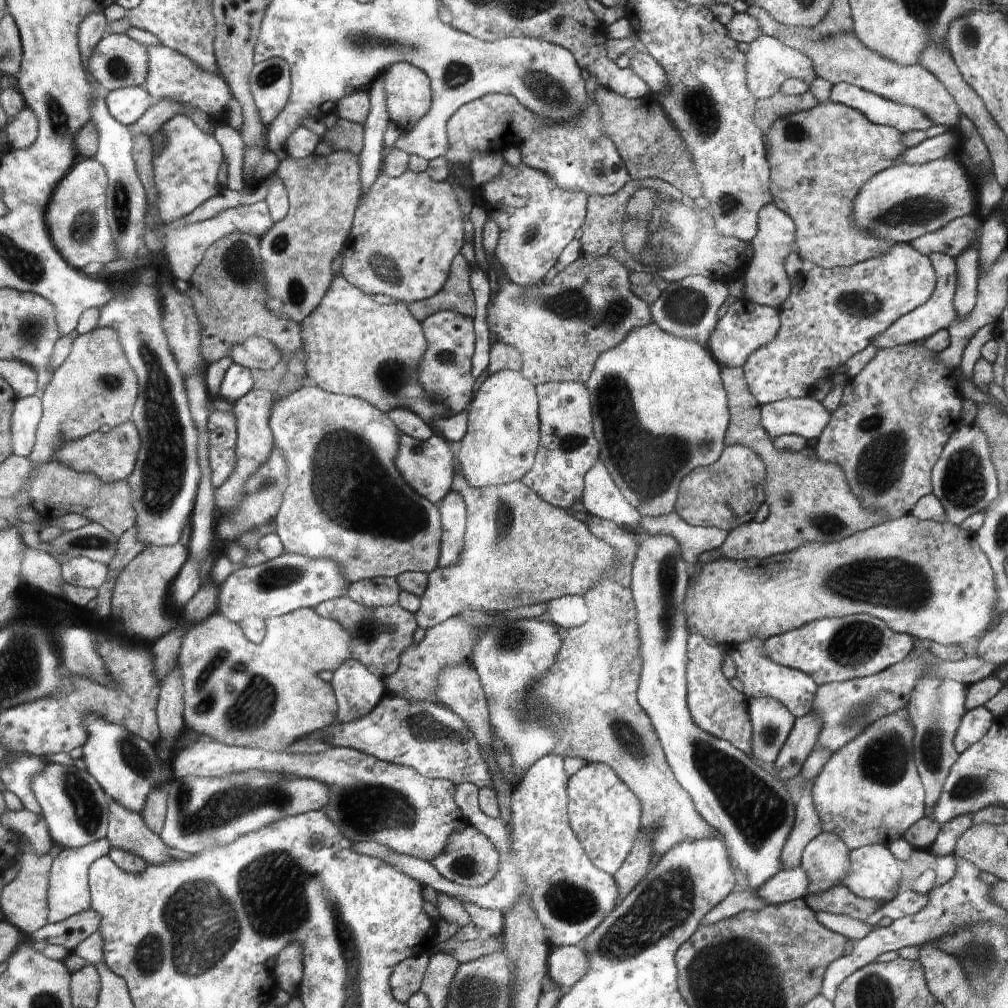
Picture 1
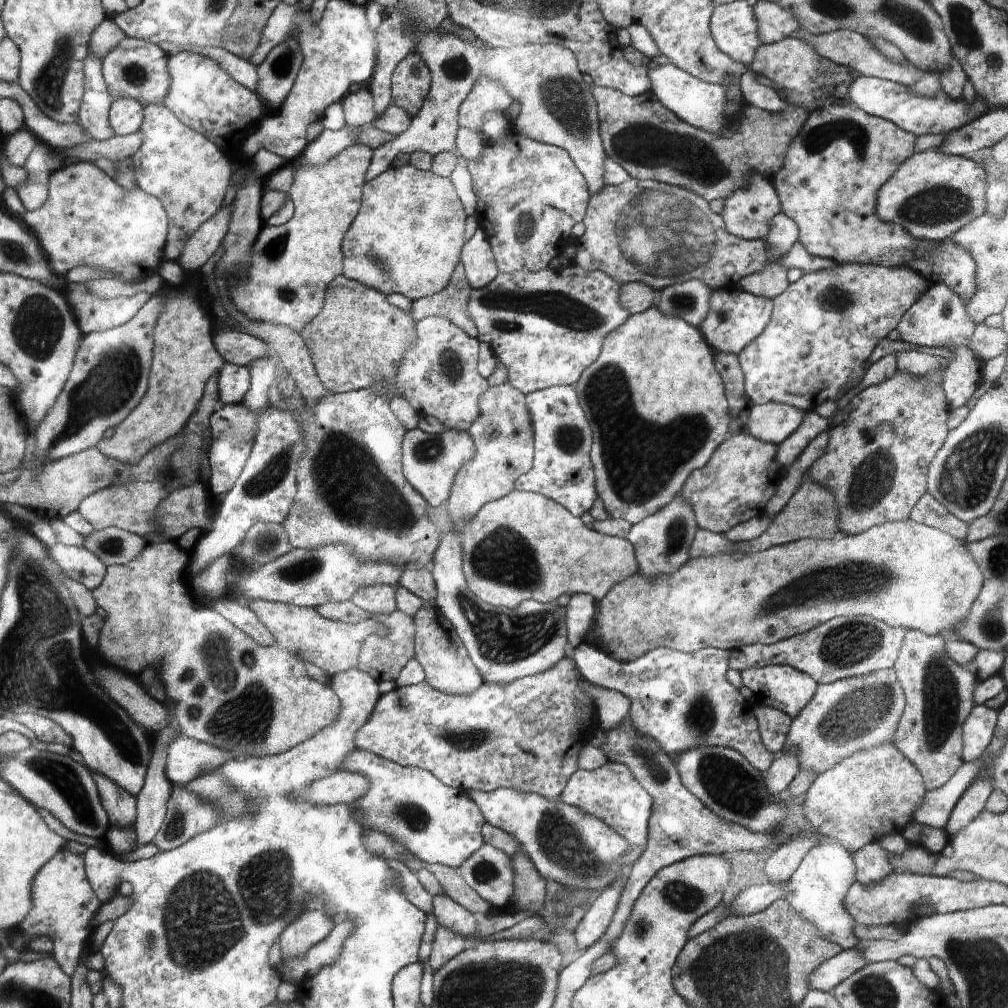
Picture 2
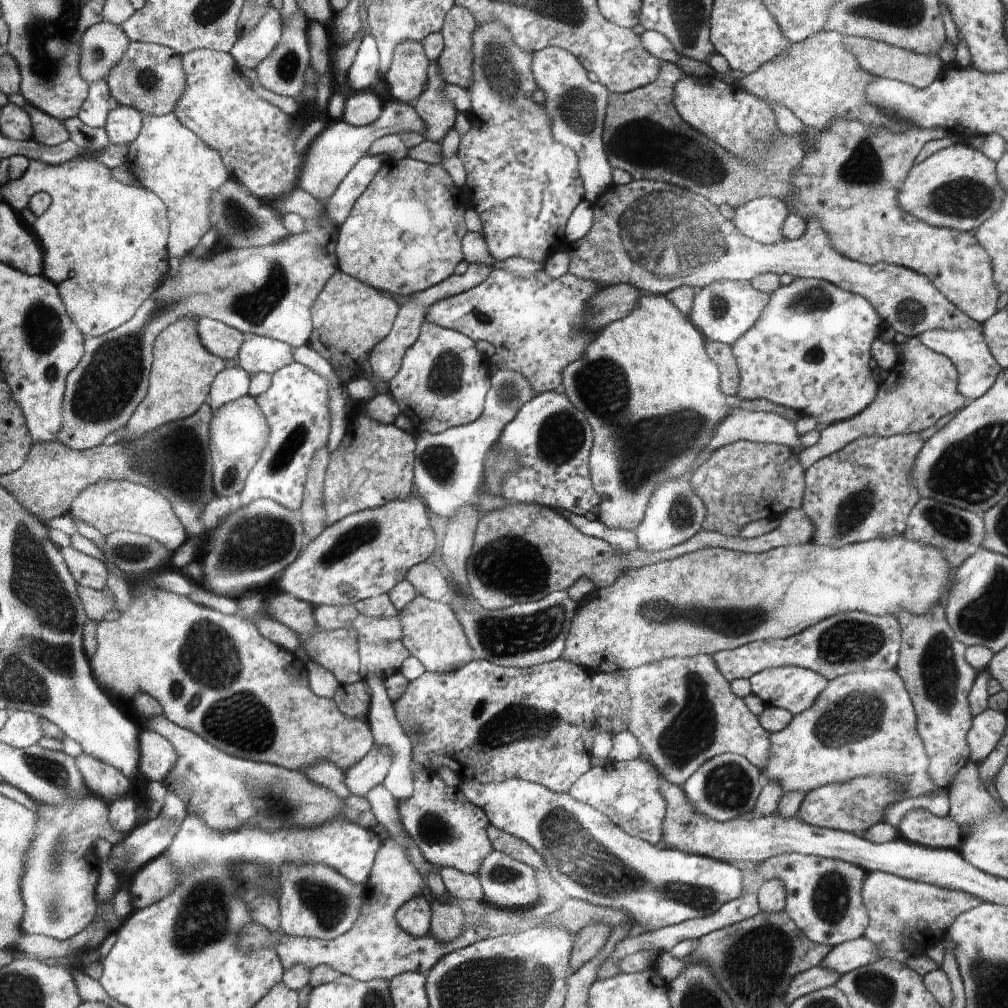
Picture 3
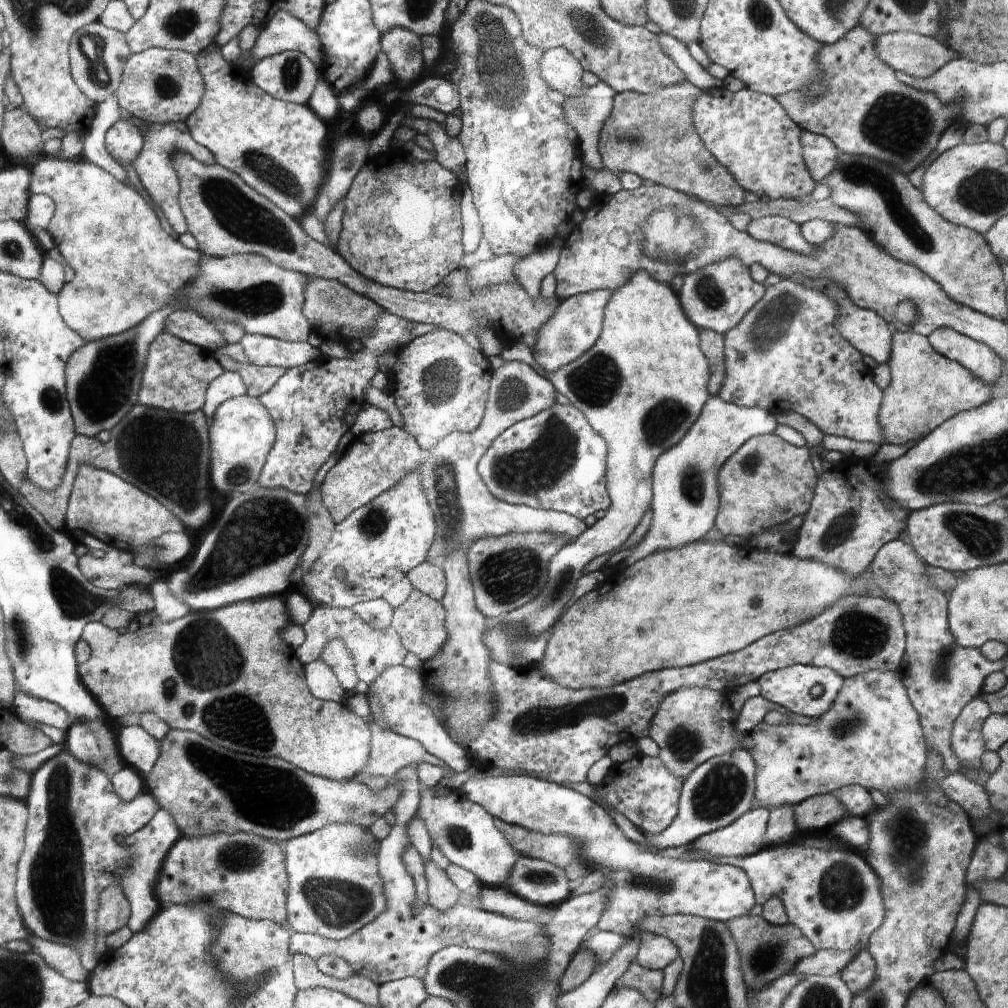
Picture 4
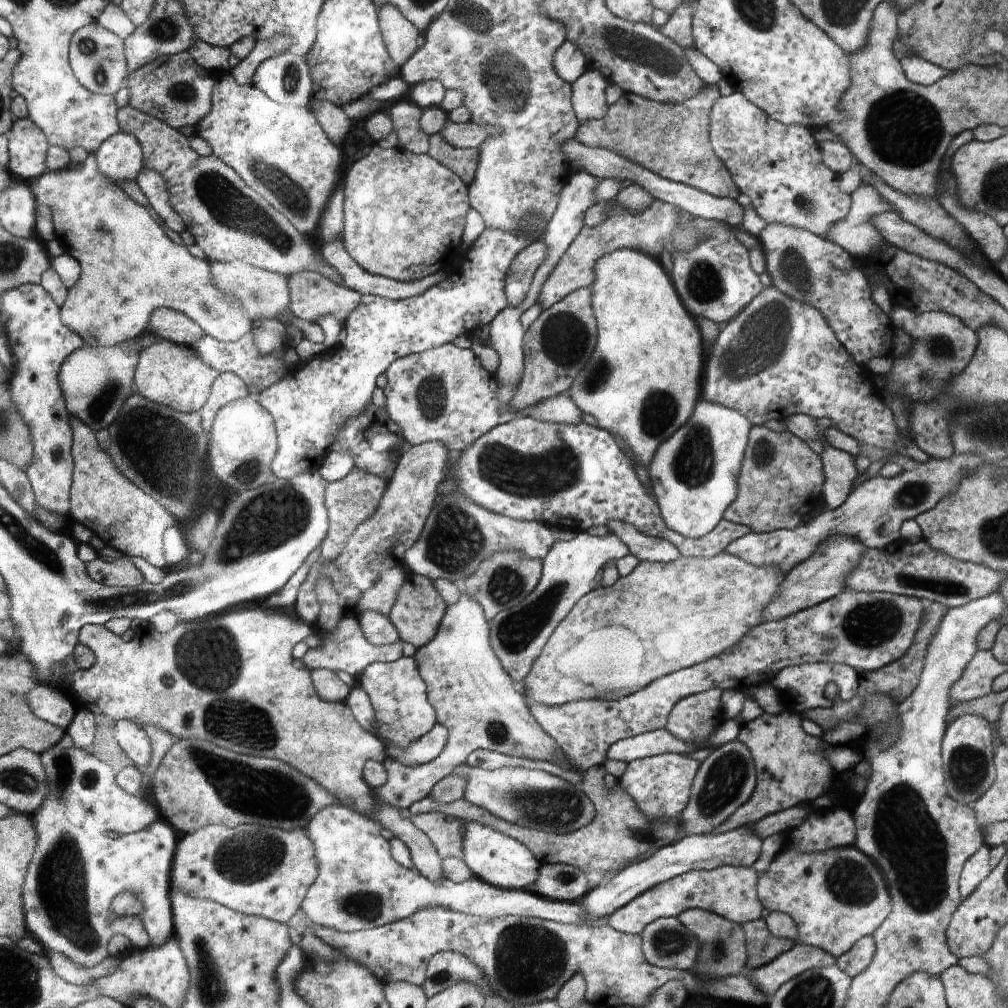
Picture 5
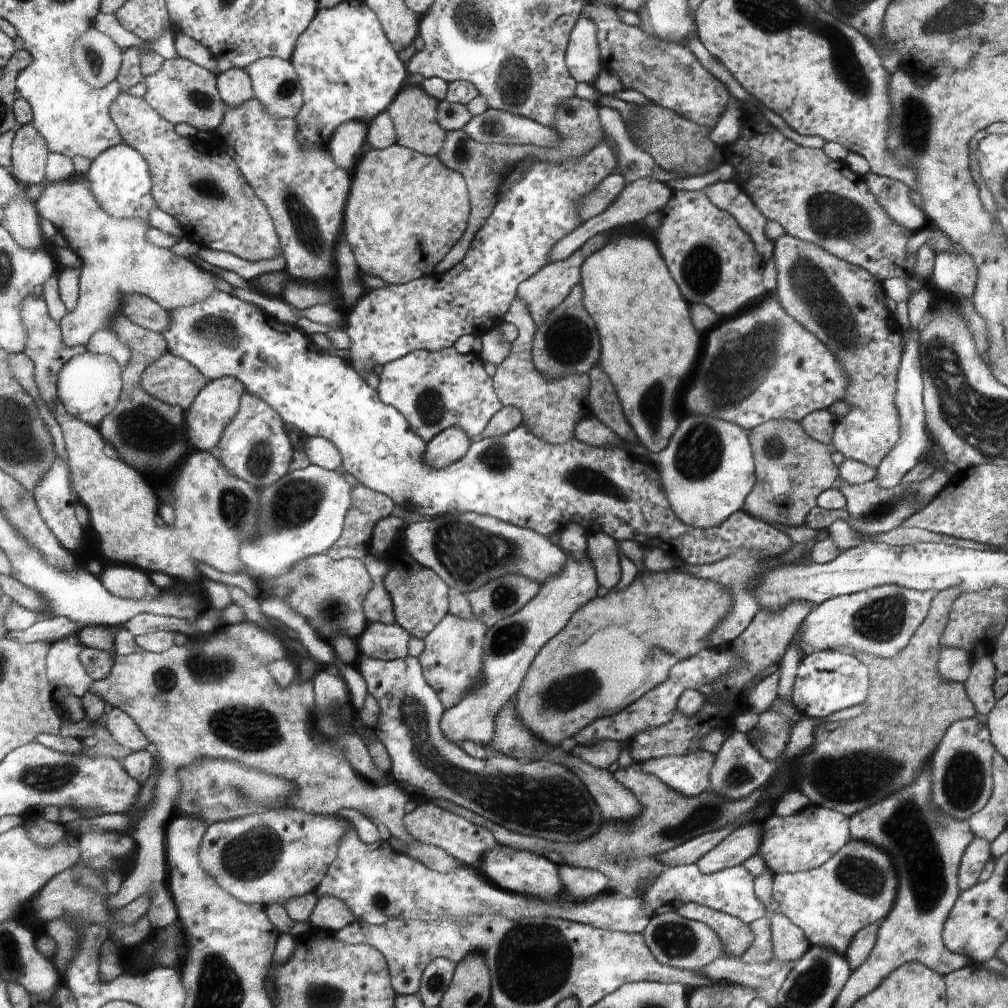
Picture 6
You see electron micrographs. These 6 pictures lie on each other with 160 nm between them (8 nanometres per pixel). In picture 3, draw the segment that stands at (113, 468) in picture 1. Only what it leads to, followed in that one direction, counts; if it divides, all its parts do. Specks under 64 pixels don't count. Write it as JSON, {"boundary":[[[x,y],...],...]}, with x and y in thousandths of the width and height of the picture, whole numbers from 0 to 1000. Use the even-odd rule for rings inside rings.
{"boundary":[[[194,313],[174,319],[159,331],[154,339],[154,360],[148,390],[131,413],[128,423],[120,430],[121,435],[135,437],[136,433],[154,430],[166,421],[186,416],[208,395],[209,381],[225,359],[205,346],[197,336],[197,317]]]}

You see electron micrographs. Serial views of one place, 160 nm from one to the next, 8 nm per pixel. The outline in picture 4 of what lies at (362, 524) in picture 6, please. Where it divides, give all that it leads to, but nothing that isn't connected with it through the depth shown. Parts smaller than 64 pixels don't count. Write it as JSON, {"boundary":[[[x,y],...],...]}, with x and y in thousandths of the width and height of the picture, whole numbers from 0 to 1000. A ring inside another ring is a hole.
{"boundary":[[[389,423],[377,429],[355,431],[347,446],[323,470],[316,482],[319,498],[331,518],[339,518],[349,508],[367,500],[385,484],[393,482],[401,472],[419,458],[419,445],[415,438],[397,423]]]}

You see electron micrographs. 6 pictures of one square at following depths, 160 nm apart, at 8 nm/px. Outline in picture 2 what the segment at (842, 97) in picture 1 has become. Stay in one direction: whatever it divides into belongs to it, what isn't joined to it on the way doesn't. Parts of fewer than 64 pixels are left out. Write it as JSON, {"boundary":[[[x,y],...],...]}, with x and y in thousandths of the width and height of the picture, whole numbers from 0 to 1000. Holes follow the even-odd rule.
{"boundary":[[[850,73],[844,89],[844,101],[857,111],[870,115],[892,124],[899,131],[907,132],[910,136],[920,133],[936,133],[940,135],[946,130],[962,124],[980,110],[988,109],[982,98],[970,94],[960,102],[956,96],[943,97],[936,88],[927,95],[920,96],[908,92],[897,84],[874,78]]]}

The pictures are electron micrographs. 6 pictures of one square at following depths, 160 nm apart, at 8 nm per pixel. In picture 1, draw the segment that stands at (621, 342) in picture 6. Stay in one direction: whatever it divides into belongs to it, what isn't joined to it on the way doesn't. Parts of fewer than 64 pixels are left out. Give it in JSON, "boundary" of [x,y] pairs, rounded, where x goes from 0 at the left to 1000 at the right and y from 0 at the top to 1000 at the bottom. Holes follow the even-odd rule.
{"boundary":[[[649,318],[639,323],[627,326],[617,340],[603,346],[591,356],[589,367],[581,379],[587,397],[588,429],[594,440],[594,457],[601,463],[607,478],[618,490],[619,496],[630,504],[637,513],[651,514],[662,511],[670,506],[673,501],[674,483],[677,476],[685,471],[689,464],[701,463],[708,460],[713,452],[720,446],[719,431],[724,417],[724,408],[721,398],[721,389],[714,379],[714,365],[708,355],[696,345],[694,340],[688,337],[669,333],[667,330],[656,326]]]}

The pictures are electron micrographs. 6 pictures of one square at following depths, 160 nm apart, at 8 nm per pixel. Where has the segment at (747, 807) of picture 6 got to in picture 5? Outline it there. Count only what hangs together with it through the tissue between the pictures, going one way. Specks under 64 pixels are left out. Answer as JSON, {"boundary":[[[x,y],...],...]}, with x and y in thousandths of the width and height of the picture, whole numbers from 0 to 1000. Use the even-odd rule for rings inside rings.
{"boundary":[[[596,759],[591,762],[584,762],[581,764],[581,768],[577,770],[575,776],[575,783],[582,788],[582,791],[590,799],[590,810],[583,815],[581,819],[574,821],[571,824],[565,826],[543,826],[542,824],[534,824],[532,822],[526,822],[524,820],[517,820],[510,816],[505,816],[503,813],[492,812],[487,806],[466,798],[462,793],[452,793],[444,798],[438,795],[434,795],[428,788],[422,790],[420,793],[413,795],[406,801],[407,808],[414,809],[417,807],[424,807],[427,805],[433,805],[440,807],[441,809],[457,813],[458,814],[473,815],[477,818],[485,819],[491,822],[492,825],[508,830],[510,833],[516,834],[518,837],[523,838],[525,842],[532,849],[532,852],[536,853],[538,857],[554,856],[569,858],[574,862],[577,862],[584,871],[584,877],[586,881],[595,879],[598,869],[602,865],[609,865],[609,863],[616,864],[622,860],[624,855],[631,853],[635,847],[643,844],[654,844],[657,840],[673,836],[679,830],[687,827],[682,827],[680,819],[676,816],[675,810],[671,811],[659,811],[658,813],[649,813],[648,815],[633,802],[631,802],[630,794],[626,792],[624,786],[613,776],[607,780],[603,780],[600,777],[600,762]]]}

